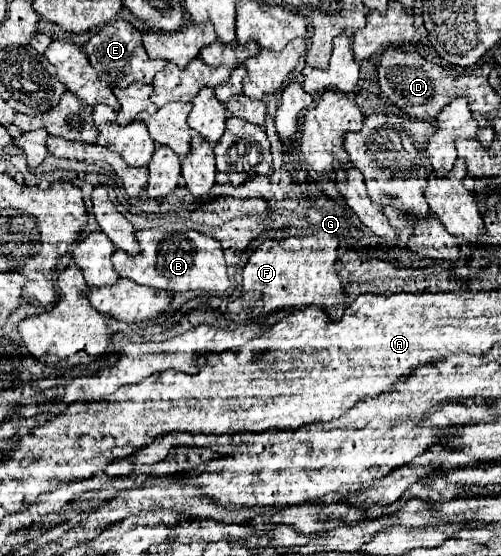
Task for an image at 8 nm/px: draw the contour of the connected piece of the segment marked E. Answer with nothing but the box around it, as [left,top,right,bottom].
[85,19,165,89]

